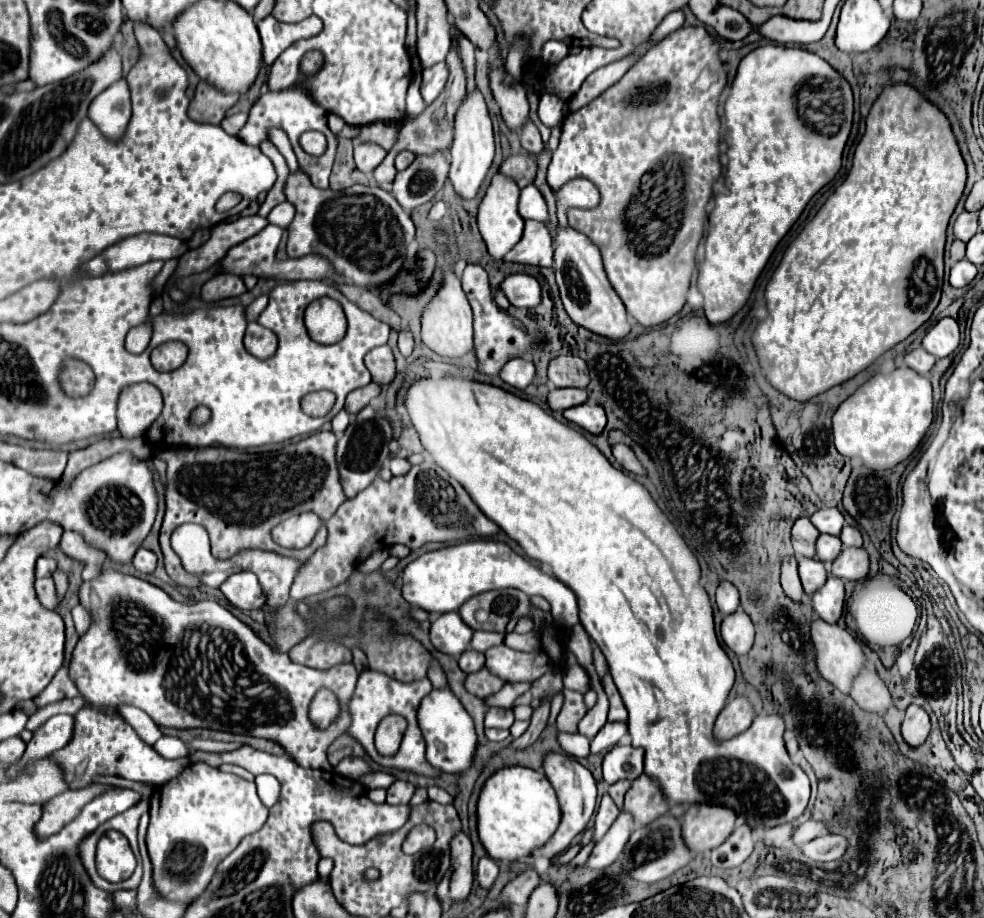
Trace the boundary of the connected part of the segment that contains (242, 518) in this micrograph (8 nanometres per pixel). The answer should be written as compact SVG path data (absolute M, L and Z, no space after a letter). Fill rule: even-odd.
M316 432L300 442L288 444L282 450L276 452L264 452L264 454L248 454L248 452L238 452L238 450L228 450L228 448L200 448L200 450L172 450L166 454L166 518L162 522L162 530L160 530L160 546L164 552L164 564L166 564L166 572L174 582L180 582L179 585L189 588L200 587L201 582L194 576L184 570L182 562L176 552L170 548L170 534L174 528L178 528L180 524L186 522L198 522L200 526L204 526L210 534L210 542L212 542L212 556L218 560L228 560L234 554L238 554L240 550L246 548L258 548L258 550L268 550L268 552L276 552L294 560L308 560L316 548L320 548L326 542L326 526L320 526L320 530L314 536L314 542L310 542L304 550L286 550L276 546L276 542L272 542L270 530L280 524L282 520L286 520L288 516L294 514L302 514L302 512L314 512L320 516L322 522L330 520L330 516L338 510L338 506L346 500L342 488L340 488L340 480L338 480L338 468L336 468L336 436L332 432ZM290 462L298 462L296 468L292 470L292 478L290 478L290 470L288 464Z

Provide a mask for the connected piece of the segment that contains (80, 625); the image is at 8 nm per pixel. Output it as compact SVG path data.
M78 604L78 606L72 608L72 618L74 619L74 624L76 624L76 632L79 635L83 635L90 628L92 618L90 618L90 612L82 604Z

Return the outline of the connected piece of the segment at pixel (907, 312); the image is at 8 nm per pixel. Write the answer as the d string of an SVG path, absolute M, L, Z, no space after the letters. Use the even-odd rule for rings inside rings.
M890 84L882 90L882 94L876 98L868 118L866 118L866 132L862 140L856 146L852 170L848 172L846 180L834 190L834 194L824 202L824 206L818 210L818 214L804 226L804 230L798 234L798 238L788 246L784 252L784 258L780 266L776 268L772 280L766 286L766 300L768 300L768 318L762 320L754 332L754 346L760 358L760 366L770 380L774 388L778 388L788 398L796 400L810 400L812 396L842 384L844 380L856 376L864 368L868 368L876 358L880 358L886 350L894 348L898 342L906 340L916 328L920 328L934 312L940 300L942 290L942 276L944 276L944 246L946 246L946 228L950 222L950 216L964 192L966 186L966 162L962 158L960 146L956 142L956 136L952 132L950 120L946 114L928 102L916 88L910 84Z

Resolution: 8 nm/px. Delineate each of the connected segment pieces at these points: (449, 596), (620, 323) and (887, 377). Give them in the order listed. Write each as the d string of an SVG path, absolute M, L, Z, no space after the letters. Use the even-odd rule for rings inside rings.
M472 540L454 546L446 546L434 552L426 552L412 560L402 572L402 596L408 604L418 606L426 612L450 612L458 610L464 600L488 592L492 588L520 588L528 596L544 596L552 604L552 616L562 626L578 624L578 604L574 592L554 578L550 572L526 562L522 556L512 552L504 542L494 540ZM514 554L514 558L512 558Z
M558 226L554 272L556 272L556 282L560 288L560 298L562 298L564 310L572 318L574 324L578 324L598 336L614 340L614 342L622 340L630 334L626 308L606 278L600 250L584 234L576 232L574 228L564 230L562 226Z
M902 366L890 374L876 374L848 396L834 412L834 446L846 458L860 458L868 468L890 470L906 460L932 424L930 380Z

